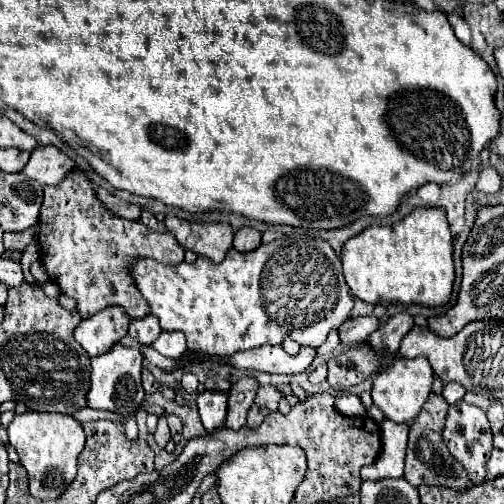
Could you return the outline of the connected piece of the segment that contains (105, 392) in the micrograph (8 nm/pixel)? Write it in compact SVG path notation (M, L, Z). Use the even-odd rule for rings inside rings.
M115 344L111 352L91 358L91 386L87 392L87 406L95 410L109 410L117 414L137 412L143 404L143 386L141 386L141 362L143 356L135 348Z

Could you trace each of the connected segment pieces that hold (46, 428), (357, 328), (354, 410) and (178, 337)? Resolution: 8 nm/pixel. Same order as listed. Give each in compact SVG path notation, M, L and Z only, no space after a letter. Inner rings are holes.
M25 412L17 414L7 426L9 444L17 450L21 464L27 470L29 492L39 500L59 498L77 474L77 456L85 446L85 434L81 424L73 416Z
M365 316L365 318L349 318L341 328L339 328L339 340L341 344L357 344L367 340L375 330L379 328L379 320L375 316Z
M343 394L343 396L337 396L335 400L335 408L345 414L345 416L355 417L364 416L366 414L366 408L361 404L359 396L355 394Z
M177 330L173 332L161 332L161 336L153 342L153 348L161 352L167 358L181 358L187 350L185 346L185 336Z

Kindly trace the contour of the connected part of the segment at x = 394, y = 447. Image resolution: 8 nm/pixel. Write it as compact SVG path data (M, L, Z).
M381 422L381 456L373 466L361 468L363 480L383 480L383 478L401 478L405 466L405 448L407 448L407 424Z

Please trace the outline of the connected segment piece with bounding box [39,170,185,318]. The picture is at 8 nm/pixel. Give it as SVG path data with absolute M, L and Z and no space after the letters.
M73 170L57 186L45 186L39 216L39 246L49 278L63 294L77 302L81 318L93 316L107 306L121 306L131 318L149 314L149 304L139 294L129 274L129 264L139 256L151 256L161 264L181 264L185 254L171 232L157 232L139 220L125 220L109 212L95 198L93 186L81 170Z

